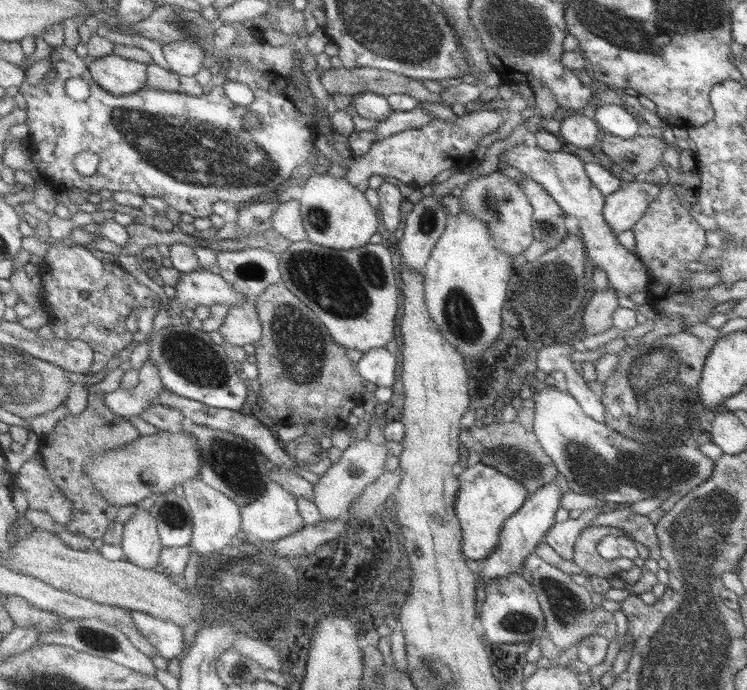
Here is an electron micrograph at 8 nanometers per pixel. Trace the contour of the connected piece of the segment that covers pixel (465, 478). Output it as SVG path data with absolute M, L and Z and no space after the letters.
M486 464L468 466L458 477L458 495L454 510L461 524L462 556L484 561L498 547L501 528L528 498L526 488L514 478L508 478Z

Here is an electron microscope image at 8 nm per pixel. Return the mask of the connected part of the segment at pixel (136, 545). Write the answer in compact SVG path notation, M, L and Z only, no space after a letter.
M141 505L125 525L122 542L124 558L149 570L161 569L162 551L161 532L157 517Z

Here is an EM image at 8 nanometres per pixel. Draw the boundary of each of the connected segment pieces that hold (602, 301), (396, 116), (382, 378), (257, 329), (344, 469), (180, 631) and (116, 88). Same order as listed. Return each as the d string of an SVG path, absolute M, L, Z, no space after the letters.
M612 287L596 290L584 306L584 334L600 334L612 327L612 317L618 306L618 294Z
M421 105L408 111L394 111L390 116L376 127L377 140L392 136L402 130L420 128L433 121L430 114Z
M371 348L357 362L358 372L374 385L390 388L394 384L394 354L386 348Z
M257 300L234 307L219 330L225 342L243 347L255 345L265 334Z
M367 439L354 440L343 453L340 462L332 464L328 473L318 480L314 487L314 502L319 504L325 521L351 516L355 499L385 472L385 464L391 452L386 445L372 444Z
M131 611L131 613L136 626L157 646L163 658L171 660L184 652L186 638L183 626L145 612Z
M111 54L98 60L89 60L89 67L98 84L116 96L137 94L148 88L148 64Z

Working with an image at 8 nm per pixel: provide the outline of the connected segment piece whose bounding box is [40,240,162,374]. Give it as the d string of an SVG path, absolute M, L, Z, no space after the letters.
M51 241L45 262L40 265L40 276L45 285L45 305L53 315L54 328L62 340L83 340L95 350L95 363L90 374L102 372L112 358L134 341L134 333L126 327L132 312L161 304L162 298L139 282L118 262L106 264L85 244L69 246Z

